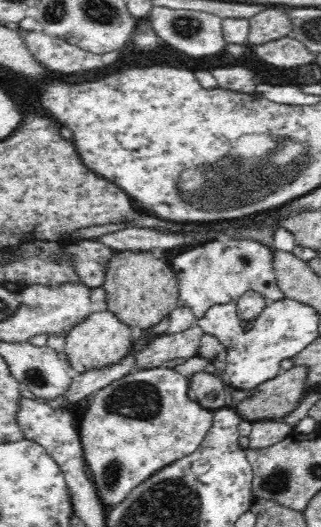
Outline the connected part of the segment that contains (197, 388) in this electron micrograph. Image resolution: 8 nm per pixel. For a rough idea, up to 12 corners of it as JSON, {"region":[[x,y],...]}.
{"region":[[201,370],[189,380],[202,407],[215,410],[228,403],[224,383]]}

